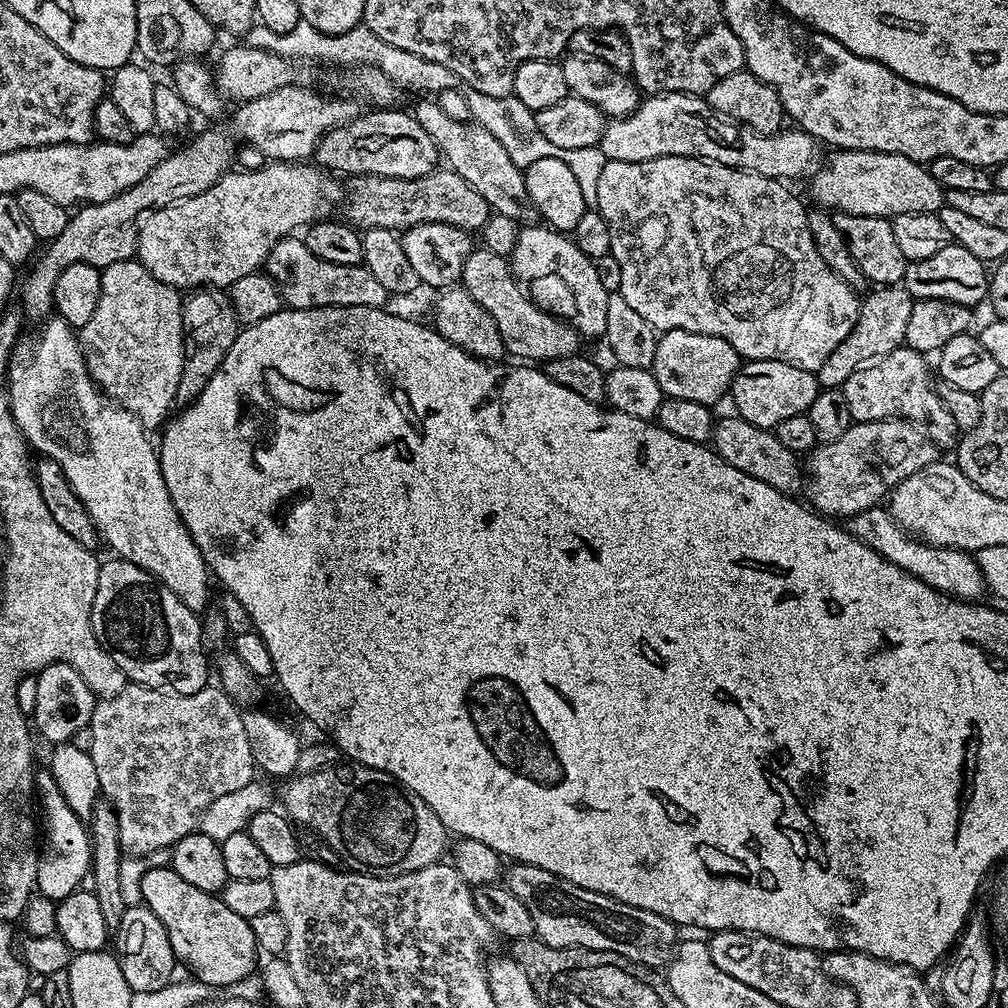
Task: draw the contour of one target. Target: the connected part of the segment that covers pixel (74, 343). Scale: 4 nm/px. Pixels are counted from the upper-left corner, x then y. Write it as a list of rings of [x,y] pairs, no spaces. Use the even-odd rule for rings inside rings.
[[[48,318],[39,328],[40,333],[29,344],[22,344],[15,349],[8,365],[6,379],[9,384],[6,395],[12,403],[14,422],[18,422],[24,439],[35,451],[36,448],[40,451],[41,457],[58,462],[74,494],[82,506],[86,506],[103,543],[105,540],[116,551],[113,553],[119,559],[134,562],[134,566],[146,570],[170,590],[174,590],[174,594],[182,598],[187,608],[197,614],[203,613],[210,604],[208,563],[202,558],[194,538],[181,522],[178,510],[170,498],[170,490],[166,490],[160,458],[153,441],[152,444],[148,441],[149,433],[134,413],[110,402],[92,381],[77,333],[65,320]]]

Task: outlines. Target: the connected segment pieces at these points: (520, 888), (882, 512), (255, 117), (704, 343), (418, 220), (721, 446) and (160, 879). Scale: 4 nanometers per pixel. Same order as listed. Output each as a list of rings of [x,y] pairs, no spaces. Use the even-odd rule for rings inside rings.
[[[513,863],[506,872],[506,887],[514,894],[514,898],[519,898],[526,905],[526,910],[530,910],[530,918],[534,918],[536,936],[546,946],[589,948],[595,952],[613,952],[622,958],[657,970],[663,969],[671,961],[678,947],[678,939],[676,940],[678,928],[672,921],[650,910],[638,910],[638,906],[618,902],[613,896],[603,896],[594,890],[574,886],[574,882],[550,874],[550,870],[542,870],[538,866],[529,864]]]
[[[877,506],[859,512],[847,521],[846,527],[852,535],[858,537],[870,550],[874,550],[882,558],[894,562],[902,570],[906,570],[914,578],[926,582],[934,590],[955,596],[958,600],[976,602],[985,595],[984,575],[976,564],[973,553],[958,549],[939,548],[904,531],[888,510]]]
[[[300,87],[279,88],[262,98],[243,101],[229,124],[216,124],[198,133],[185,148],[177,152],[175,149],[163,162],[154,166],[142,182],[101,204],[77,207],[68,217],[66,230],[45,247],[48,249],[44,257],[31,265],[32,273],[25,278],[24,289],[21,292],[19,289],[18,300],[20,296],[19,303],[25,317],[40,322],[53,311],[54,282],[58,282],[58,274],[62,274],[66,266],[82,262],[103,270],[114,262],[133,259],[144,217],[159,208],[210,190],[210,186],[233,167],[241,145],[262,150],[262,154],[272,162],[304,162],[315,153],[327,132],[356,119],[355,99],[339,100],[336,96],[323,96],[320,92]]]
[[[670,330],[659,333],[650,371],[658,378],[658,386],[662,386],[665,397],[716,406],[723,396],[725,399],[729,395],[732,379],[740,371],[741,363],[742,358],[726,338],[694,334],[690,330]]]
[[[437,170],[422,178],[354,176],[347,182],[342,216],[357,230],[385,228],[400,234],[419,224],[445,224],[476,234],[490,215],[486,198],[482,198],[466,178],[451,170]]]
[[[729,414],[715,421],[712,429],[711,447],[734,470],[742,470],[742,474],[750,474],[750,478],[758,478],[758,482],[766,482],[774,486],[782,494],[796,494],[802,488],[802,464],[797,453],[786,450],[782,442],[778,442],[775,431],[759,428],[742,417]]]
[[[152,866],[147,870],[138,885],[143,907],[158,914],[158,920],[166,926],[170,946],[179,967],[188,971],[185,973],[207,984],[209,989],[228,990],[257,971],[258,949],[252,921],[234,914],[219,895],[190,886],[171,866]]]

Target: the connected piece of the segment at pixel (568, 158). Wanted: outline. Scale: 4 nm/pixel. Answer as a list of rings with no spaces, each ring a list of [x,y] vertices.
[[[473,88],[463,89],[467,105],[470,106],[470,114],[475,123],[481,124],[498,142],[502,144],[506,154],[510,156],[520,169],[530,166],[530,162],[538,162],[538,158],[562,158],[566,166],[570,166],[570,171],[574,178],[578,178],[578,186],[582,189],[582,198],[592,206],[598,198],[598,178],[602,174],[602,166],[605,159],[602,150],[598,147],[584,149],[562,149],[554,146],[548,139],[546,131],[539,129],[535,125],[535,115],[522,102],[518,102],[516,96],[503,96],[502,98],[490,98],[490,94],[478,94],[478,90]]]

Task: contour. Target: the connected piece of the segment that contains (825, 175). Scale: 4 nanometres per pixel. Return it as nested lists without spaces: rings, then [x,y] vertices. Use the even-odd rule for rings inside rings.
[[[841,148],[829,151],[820,169],[812,173],[812,204],[833,214],[862,214],[863,216],[882,216],[891,218],[915,212],[935,212],[946,204],[946,190],[928,173],[927,167],[917,160],[902,158],[902,154],[886,154],[885,152],[867,152],[866,150],[850,150]]]

